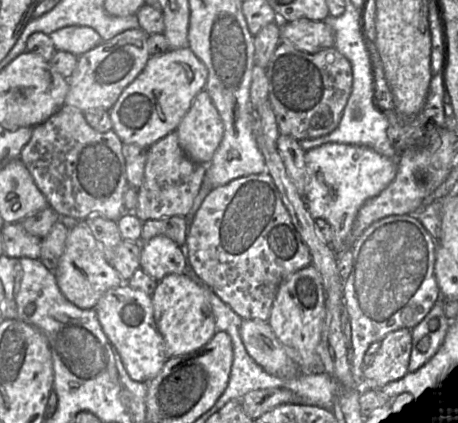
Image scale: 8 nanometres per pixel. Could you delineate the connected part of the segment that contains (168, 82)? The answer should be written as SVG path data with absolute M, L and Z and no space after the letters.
M189 47L151 56L143 71L110 109L112 130L124 144L149 148L177 129L197 94L205 90L207 77L207 68Z

